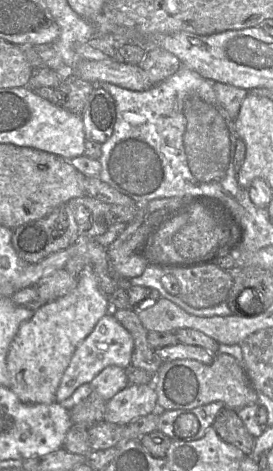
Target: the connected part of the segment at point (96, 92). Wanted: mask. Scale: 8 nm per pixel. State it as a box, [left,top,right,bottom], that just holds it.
[82,87,116,144]

